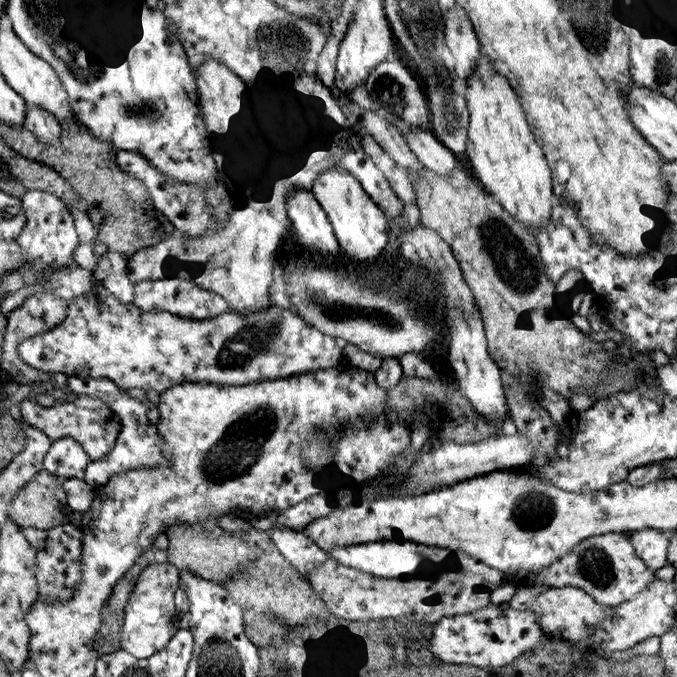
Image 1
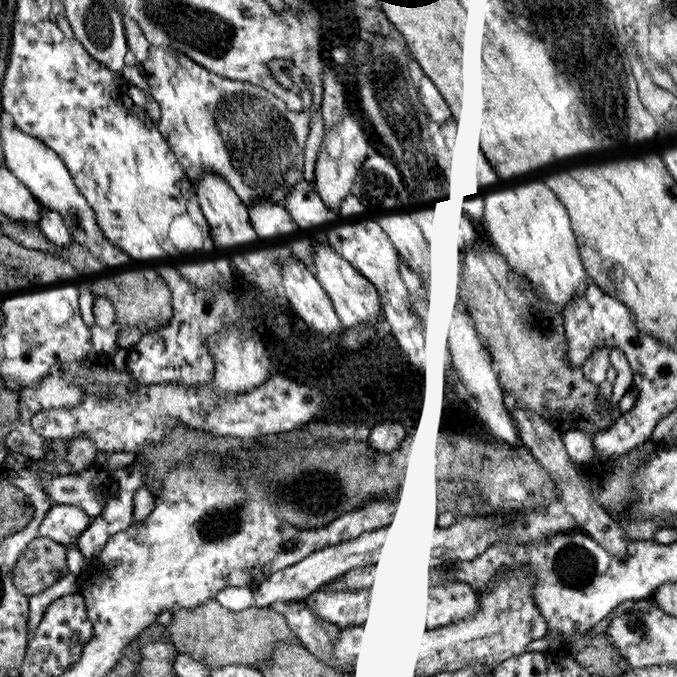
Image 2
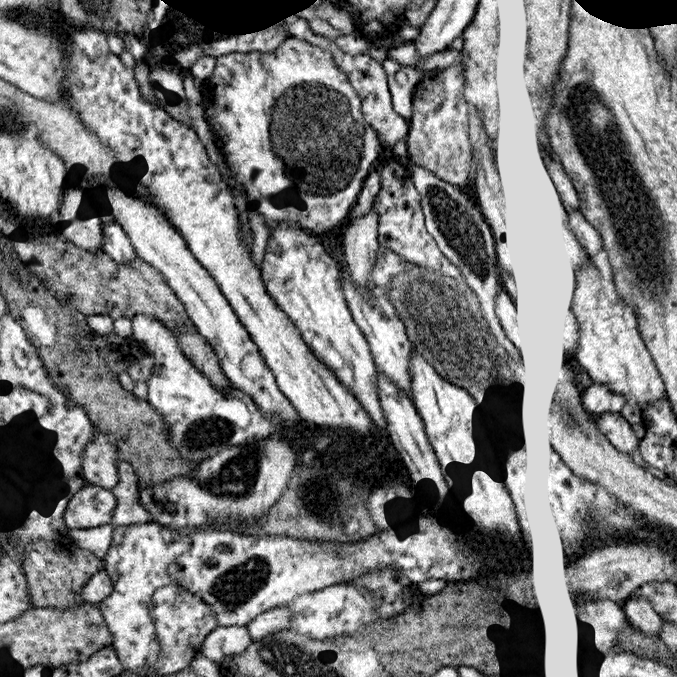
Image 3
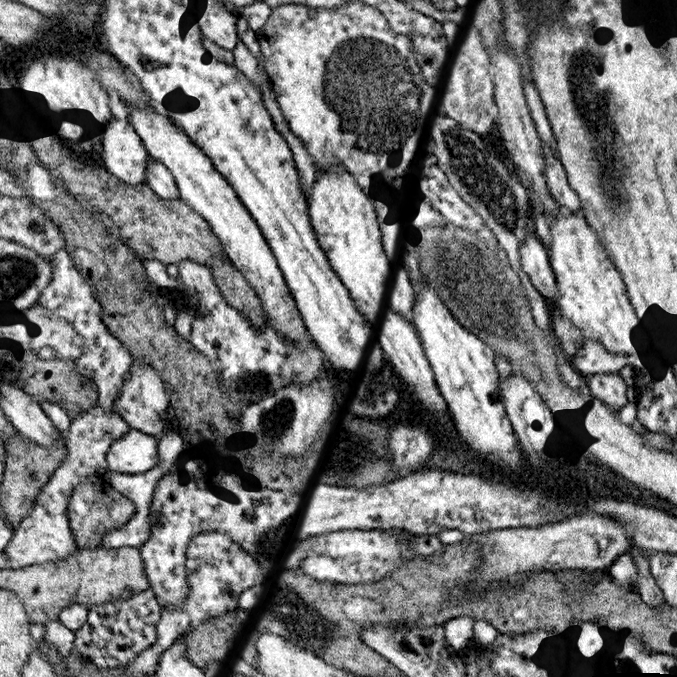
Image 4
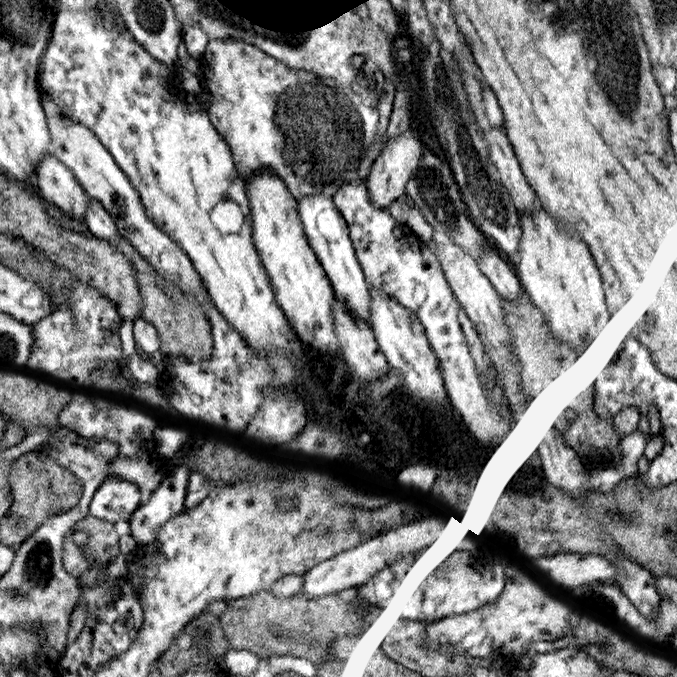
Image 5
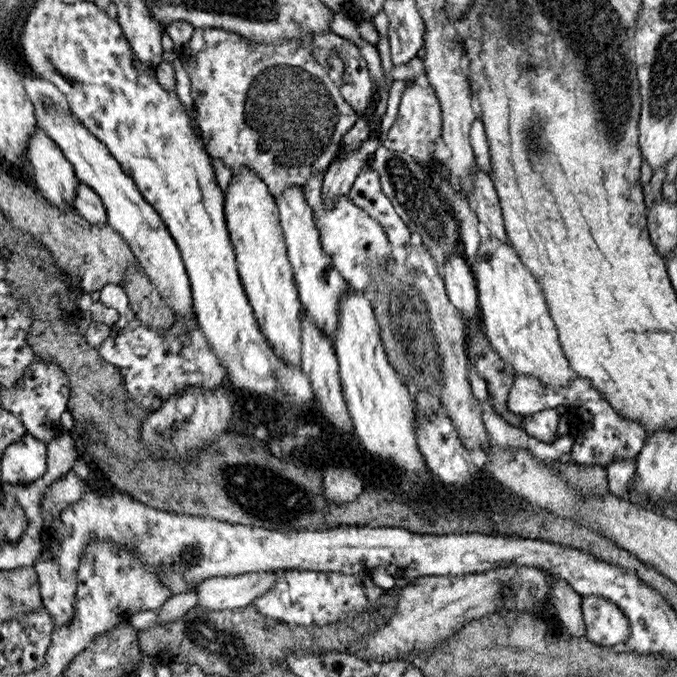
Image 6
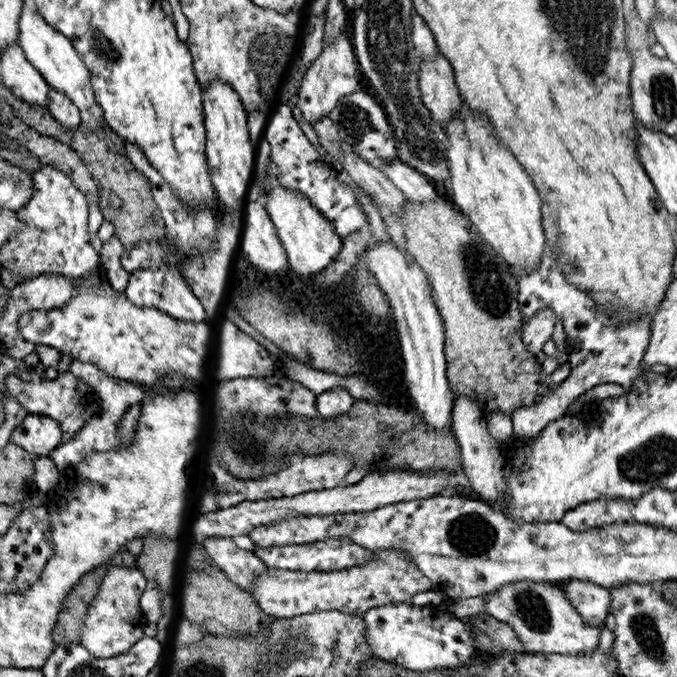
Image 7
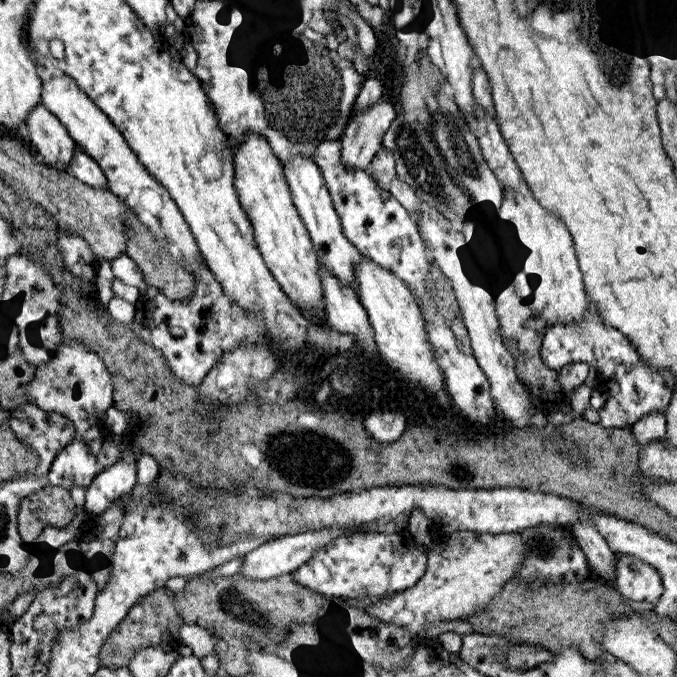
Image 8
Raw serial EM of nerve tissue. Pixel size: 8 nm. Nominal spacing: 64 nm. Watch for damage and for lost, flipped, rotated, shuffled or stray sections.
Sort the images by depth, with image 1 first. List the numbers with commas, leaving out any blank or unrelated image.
1, 7, 2, 5, 8, 6, 4, 3

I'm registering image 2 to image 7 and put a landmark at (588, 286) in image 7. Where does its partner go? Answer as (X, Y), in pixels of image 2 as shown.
(633, 292)

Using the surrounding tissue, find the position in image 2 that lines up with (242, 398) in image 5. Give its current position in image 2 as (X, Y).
(199, 361)

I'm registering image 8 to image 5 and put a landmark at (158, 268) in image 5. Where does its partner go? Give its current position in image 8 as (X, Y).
(142, 207)

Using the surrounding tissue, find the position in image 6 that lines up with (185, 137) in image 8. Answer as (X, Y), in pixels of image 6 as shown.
(180, 162)

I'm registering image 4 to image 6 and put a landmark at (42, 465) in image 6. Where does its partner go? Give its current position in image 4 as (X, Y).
(154, 461)

